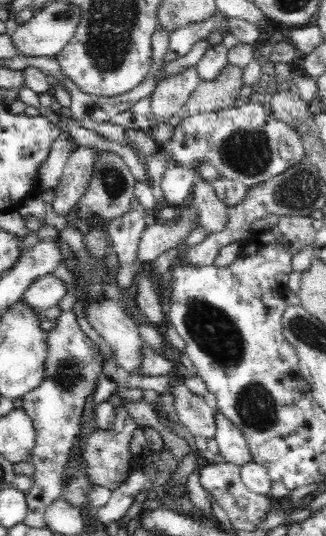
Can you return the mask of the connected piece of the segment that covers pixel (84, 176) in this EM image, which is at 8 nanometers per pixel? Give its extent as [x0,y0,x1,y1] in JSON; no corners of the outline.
[52,145,99,217]

